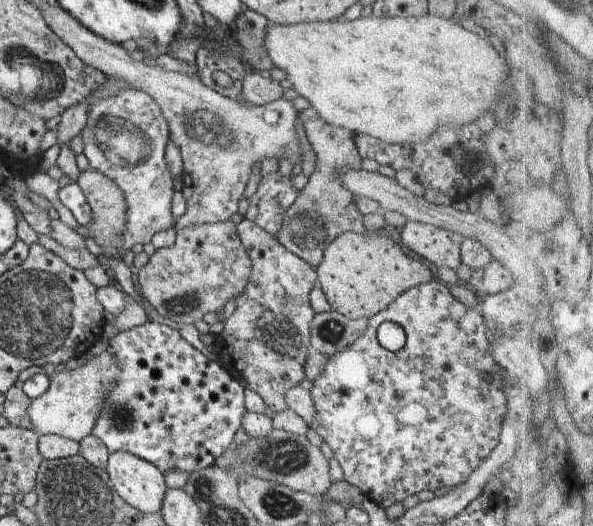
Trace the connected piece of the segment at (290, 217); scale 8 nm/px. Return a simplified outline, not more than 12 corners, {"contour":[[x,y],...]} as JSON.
{"contour":[[313,108],[298,118],[315,170],[276,237],[317,267],[335,237],[366,233],[339,181],[362,169],[351,131]]}

